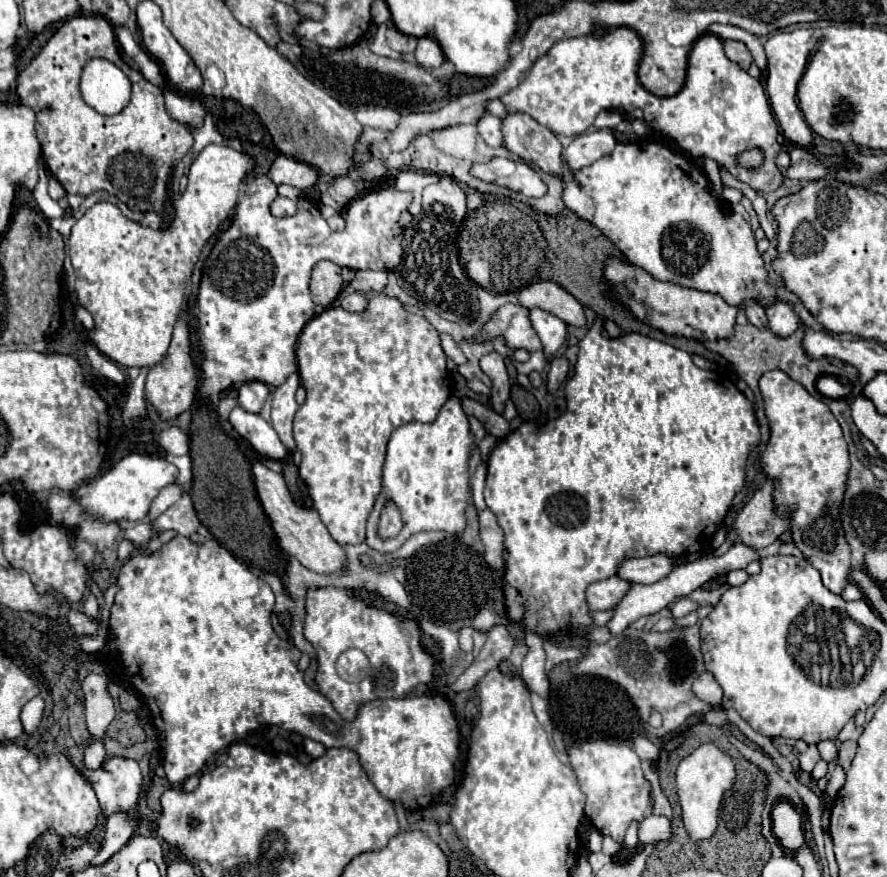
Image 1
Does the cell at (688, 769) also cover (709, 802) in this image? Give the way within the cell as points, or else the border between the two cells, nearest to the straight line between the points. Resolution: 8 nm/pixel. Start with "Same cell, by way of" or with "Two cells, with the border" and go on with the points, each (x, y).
Same cell, by way of (701, 783)

